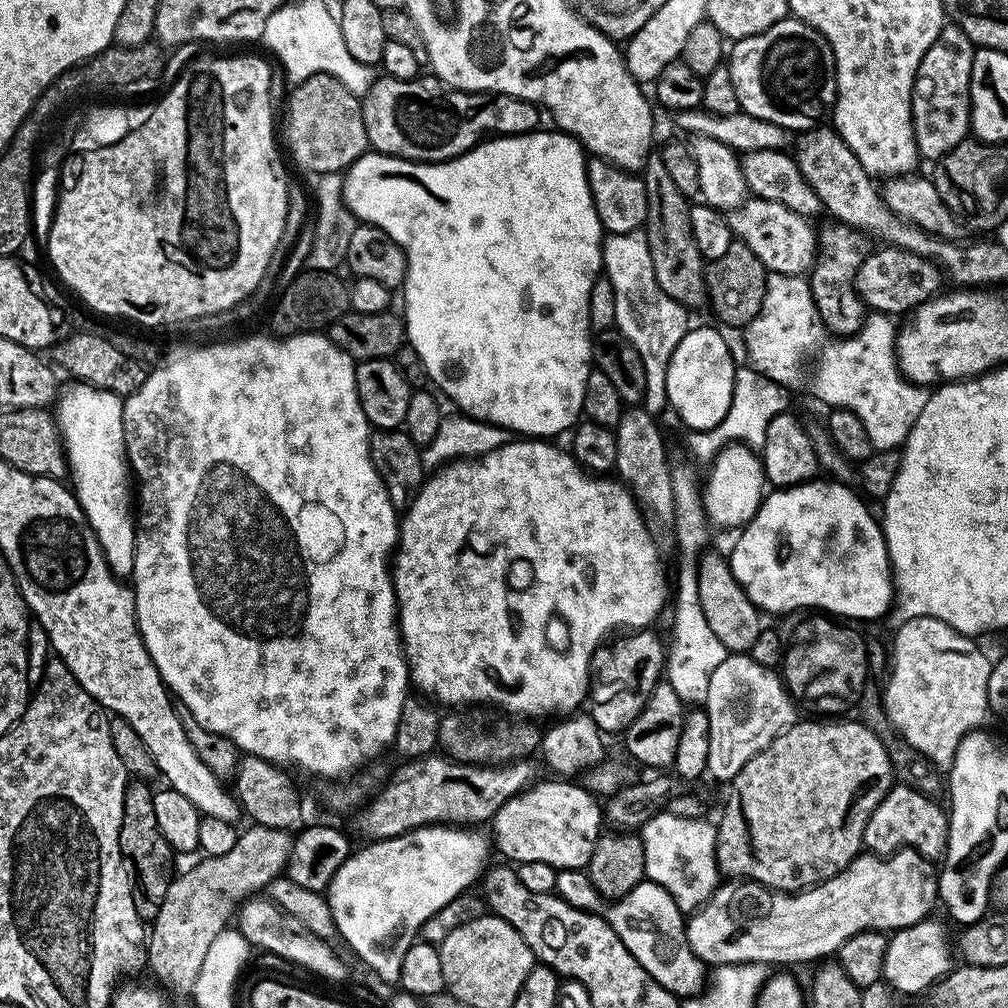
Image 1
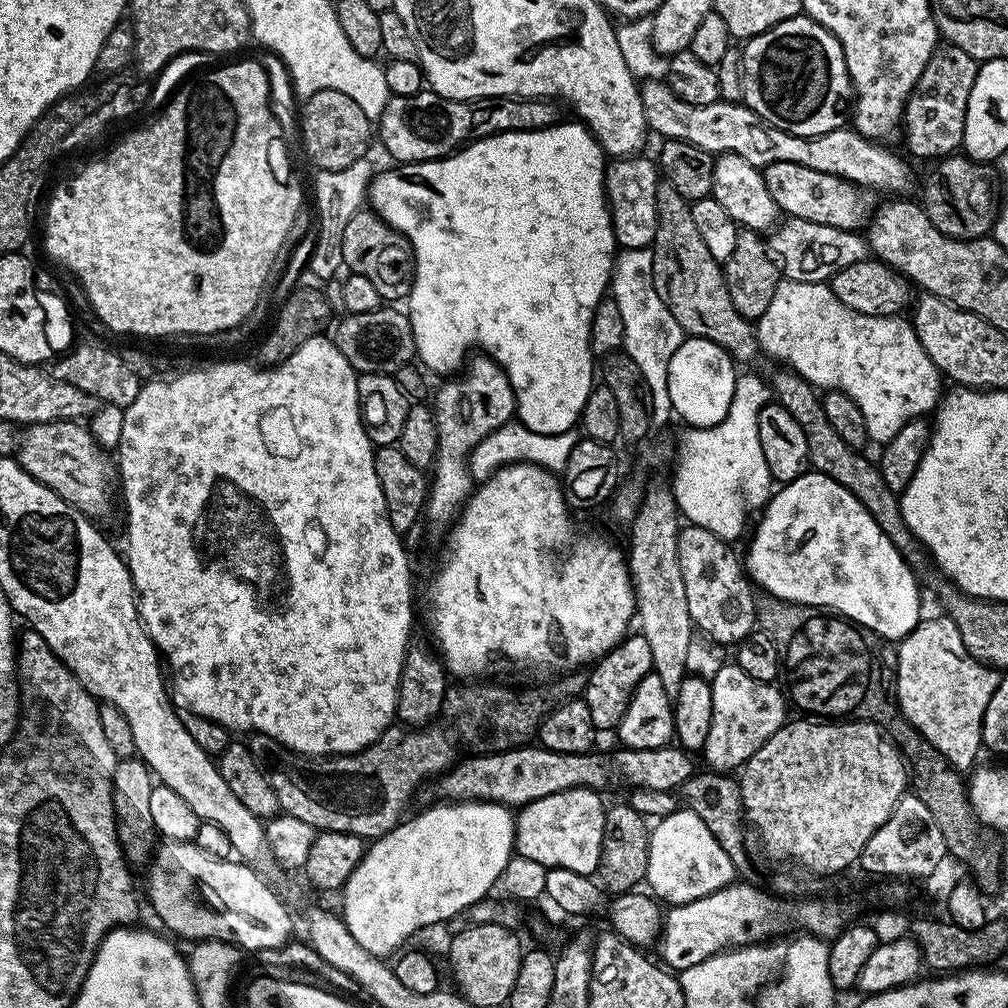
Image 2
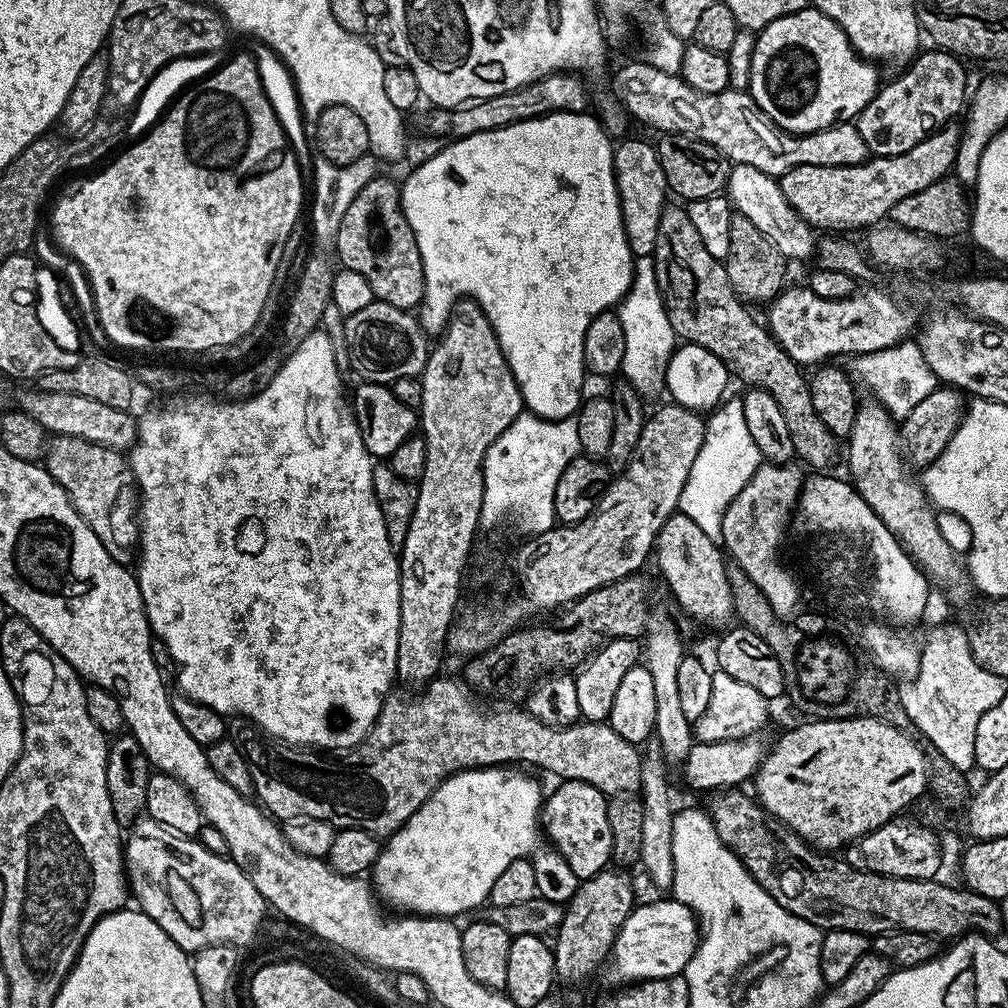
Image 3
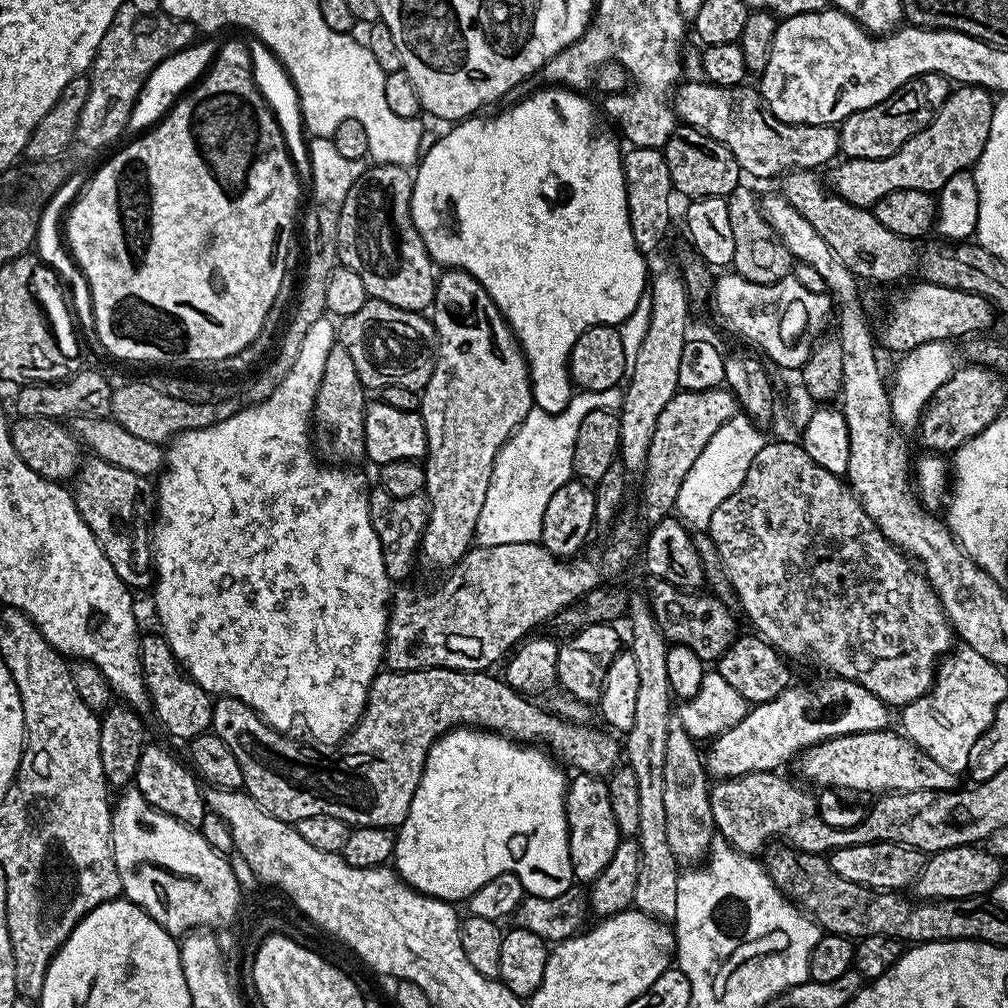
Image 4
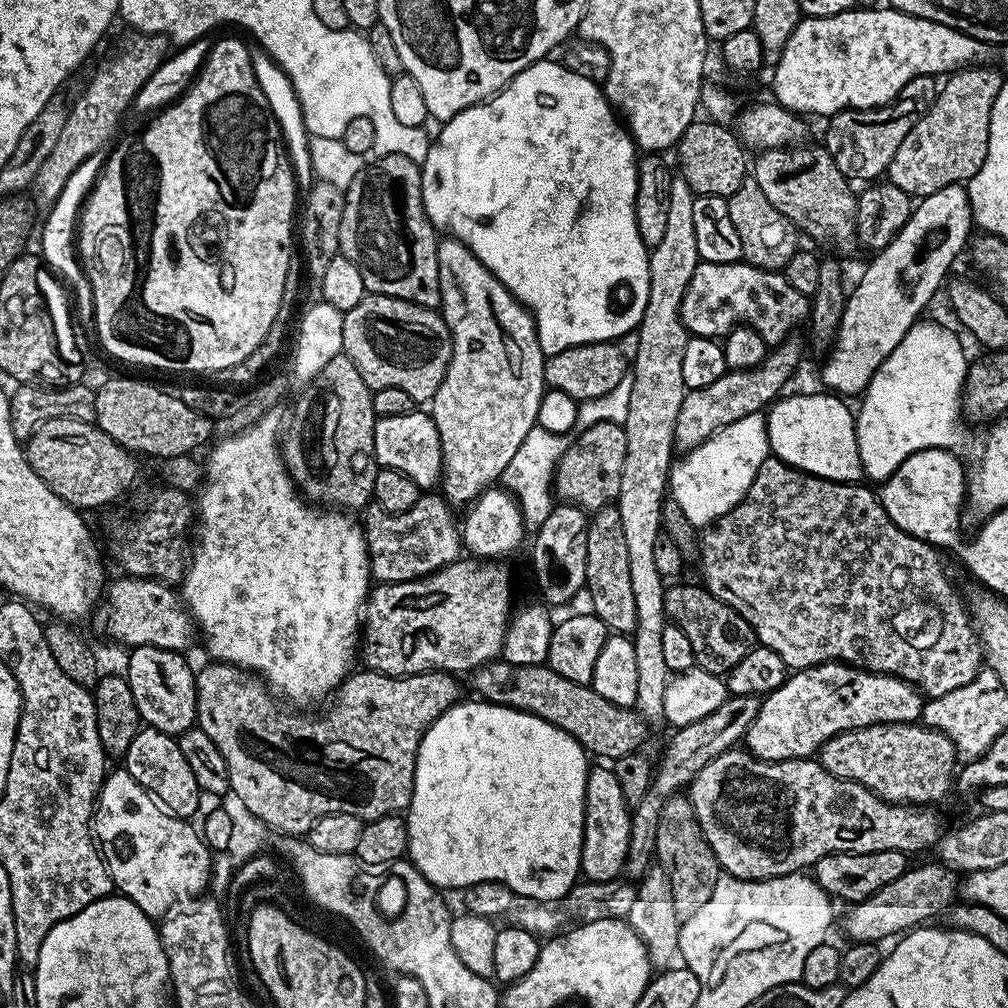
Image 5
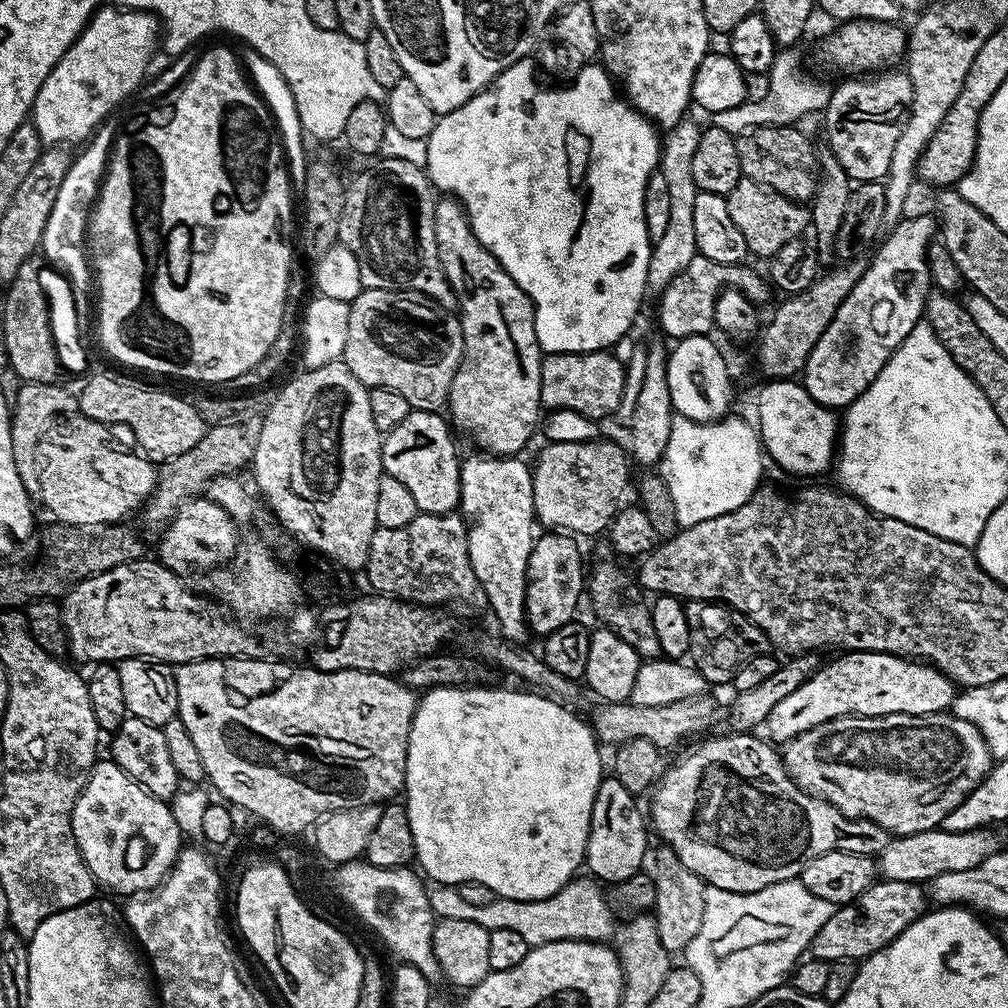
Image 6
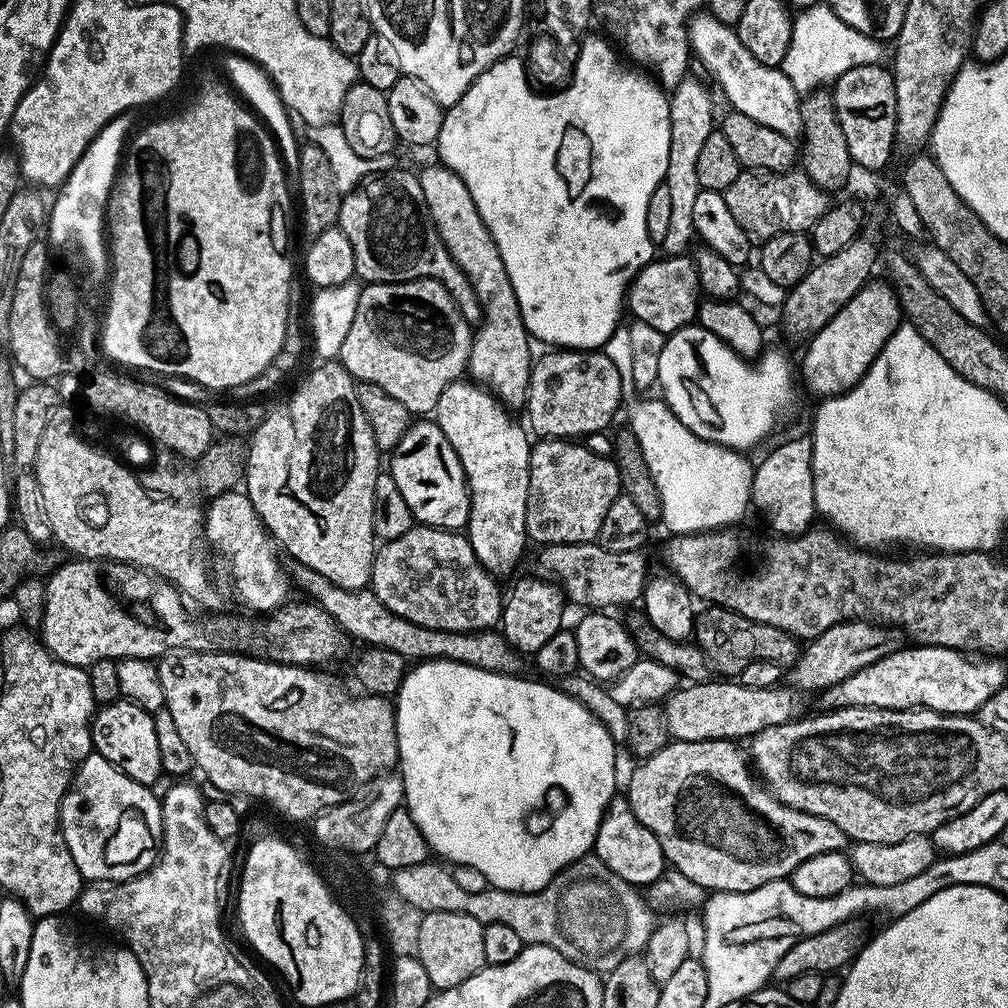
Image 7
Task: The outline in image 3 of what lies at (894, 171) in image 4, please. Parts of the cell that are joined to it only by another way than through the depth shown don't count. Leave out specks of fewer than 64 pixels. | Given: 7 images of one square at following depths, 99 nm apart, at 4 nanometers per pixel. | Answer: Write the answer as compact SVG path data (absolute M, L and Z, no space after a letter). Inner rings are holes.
M945 126L936 132L931 132L922 142L918 142L918 146L913 146L911 150L906 150L906 154L898 154L897 156L878 156L867 159L863 164L858 165L838 165L838 166L814 166L800 165L794 166L789 172L779 177L780 189L782 194L786 194L786 202L790 202L790 206L794 206L794 210L798 210L798 214L803 220L812 225L813 229L820 228L864 228L871 229L873 226L879 225L885 218L891 217L894 206L898 202L902 202L902 198L906 198L910 194L918 194L918 190L926 190L926 186L934 186L934 182L945 179L955 169L956 155L958 154L958 146L960 145L961 129L956 126Z

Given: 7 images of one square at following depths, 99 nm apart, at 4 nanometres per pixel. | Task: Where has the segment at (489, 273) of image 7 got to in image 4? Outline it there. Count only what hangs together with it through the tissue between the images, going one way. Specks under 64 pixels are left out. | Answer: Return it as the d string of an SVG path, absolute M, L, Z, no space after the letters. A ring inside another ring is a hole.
M450 268L439 273L436 293L430 309L430 319L436 328L436 361L434 374L420 393L420 417L426 426L428 451L423 457L426 482L424 492L428 497L428 521L422 534L418 553L432 568L447 570L473 547L472 535L482 523L483 502L490 485L495 458L511 434L526 418L532 403L532 379L528 373L528 360L520 343L501 314L494 298L486 294L482 282L461 268Z

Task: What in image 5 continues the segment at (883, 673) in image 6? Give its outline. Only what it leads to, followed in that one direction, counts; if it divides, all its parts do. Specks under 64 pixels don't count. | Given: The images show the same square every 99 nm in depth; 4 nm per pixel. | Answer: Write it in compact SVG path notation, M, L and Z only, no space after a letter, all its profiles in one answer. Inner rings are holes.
M828 661L825 664L819 664L816 667L808 667L797 669L794 673L791 673L789 677L784 681L784 684L776 691L769 692L768 695L763 697L760 703L759 712L753 722L748 728L745 737L744 744L747 751L756 757L758 760L764 761L786 761L786 760L799 760L807 759L812 755L815 755L821 745L826 743L830 737L836 736L838 733L848 732L850 729L862 729L871 724L914 724L917 723L923 717L924 706L926 700L922 695L919 688L912 687L911 684L900 679L899 676L882 676L878 672L869 672L868 669L863 669L859 666L848 665L843 662Z

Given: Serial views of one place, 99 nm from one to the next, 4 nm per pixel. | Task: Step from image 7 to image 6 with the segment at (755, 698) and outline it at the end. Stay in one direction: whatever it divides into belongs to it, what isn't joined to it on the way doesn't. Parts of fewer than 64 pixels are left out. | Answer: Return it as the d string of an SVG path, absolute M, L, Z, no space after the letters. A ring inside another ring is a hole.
M708 698L683 700L671 703L670 706L638 706L631 702L618 704L604 702L599 706L601 708L590 716L590 723L592 731L596 733L597 741L604 746L607 744L619 746L634 738L646 738L650 742L654 742L654 746L668 750L668 748L674 747L679 740L706 731L716 716L716 708L708 701Z

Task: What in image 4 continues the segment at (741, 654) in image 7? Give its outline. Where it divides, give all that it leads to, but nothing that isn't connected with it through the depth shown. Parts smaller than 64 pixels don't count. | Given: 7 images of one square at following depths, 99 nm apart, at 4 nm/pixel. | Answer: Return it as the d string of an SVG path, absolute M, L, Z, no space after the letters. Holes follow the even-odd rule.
M649 579L646 597L661 634L669 645L690 646L705 662L719 661L721 654L736 640L738 629L733 609L704 590L677 588L668 581Z

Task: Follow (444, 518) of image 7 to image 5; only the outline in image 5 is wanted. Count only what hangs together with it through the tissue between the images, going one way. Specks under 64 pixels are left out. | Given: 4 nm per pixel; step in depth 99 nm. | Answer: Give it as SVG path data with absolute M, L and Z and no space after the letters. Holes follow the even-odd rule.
M417 410L410 414L398 414L398 418L379 417L374 426L374 454L380 468L393 468L406 478L411 478L421 490L432 490L441 483L444 474L442 462L442 438L438 438L438 426L434 426L431 415L427 411Z

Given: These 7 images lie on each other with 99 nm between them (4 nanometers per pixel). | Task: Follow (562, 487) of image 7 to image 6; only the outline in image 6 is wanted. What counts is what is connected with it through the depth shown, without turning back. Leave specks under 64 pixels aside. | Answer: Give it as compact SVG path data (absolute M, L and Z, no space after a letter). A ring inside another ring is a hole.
M599 438L592 441L545 443L545 448L531 465L533 480L533 510L539 527L554 532L566 532L573 537L607 533L612 520L625 503L624 491L629 491L628 464L630 456L620 444Z

